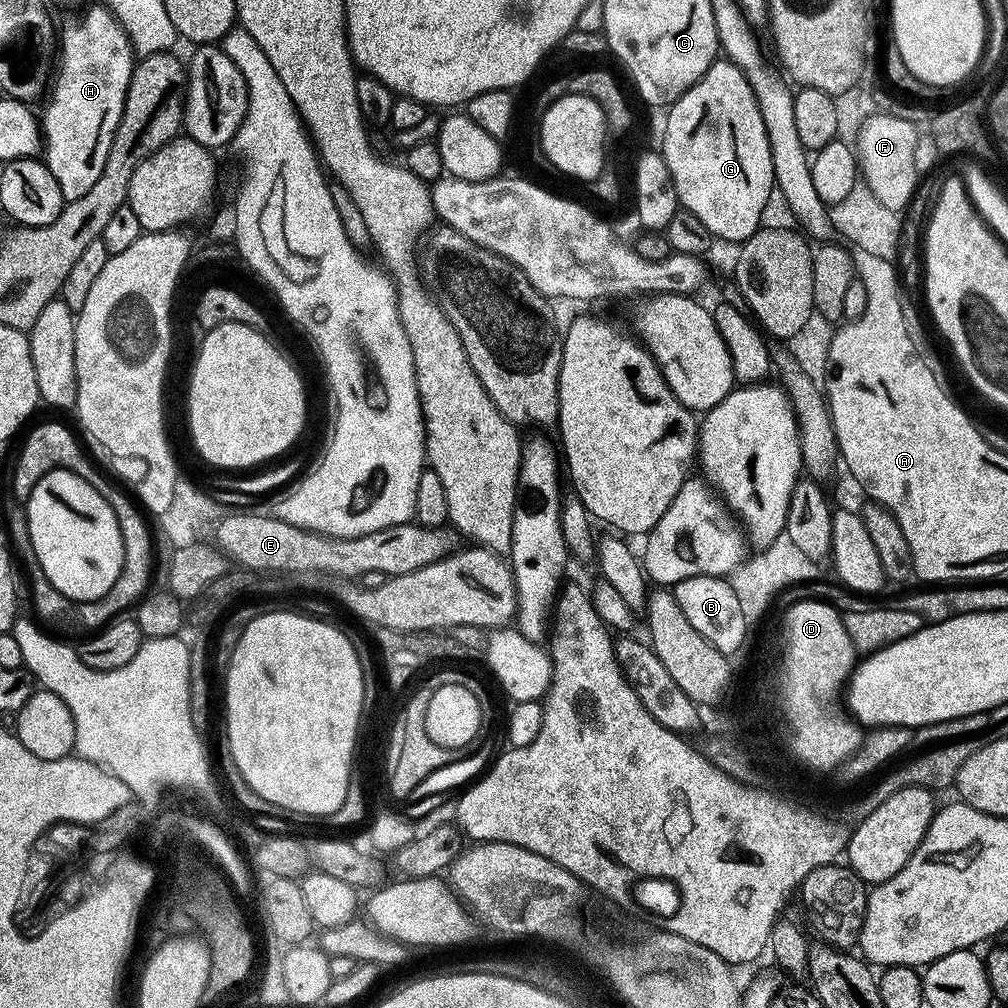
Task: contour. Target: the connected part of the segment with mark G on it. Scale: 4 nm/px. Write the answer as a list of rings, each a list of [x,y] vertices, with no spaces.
[[[718,58],[706,74],[686,94],[682,94],[668,108],[667,131],[662,155],[676,187],[676,199],[683,211],[694,214],[717,241],[743,242],[761,227],[764,207],[768,204],[776,183],[776,168],[772,165],[772,151],[758,110],[758,102],[742,70],[727,58]]]

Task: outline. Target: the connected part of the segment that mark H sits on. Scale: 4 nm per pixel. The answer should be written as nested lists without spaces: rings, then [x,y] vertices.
[[[96,2],[93,8],[85,7],[77,20],[72,20],[58,32],[58,50],[60,48],[60,69],[56,72],[56,81],[50,84],[52,101],[42,112],[42,159],[50,174],[58,182],[65,201],[77,200],[98,182],[98,174],[106,166],[106,154],[110,154],[110,142],[118,130],[122,110],[126,102],[126,90],[130,86],[134,53],[132,43],[123,26],[116,21],[114,14],[103,3]]]

